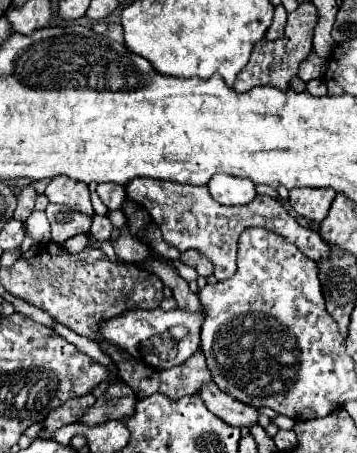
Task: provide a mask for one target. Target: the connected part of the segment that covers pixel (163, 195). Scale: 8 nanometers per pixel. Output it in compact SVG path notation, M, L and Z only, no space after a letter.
M135 178L135 182L129 182L125 186L125 190L131 200L143 204L149 216L153 216L167 244L179 248L179 252L193 248L205 254L215 266L217 280L225 280L235 272L237 238L249 226L261 226L273 230L275 234L281 234L285 240L299 246L299 250L313 260L323 260L331 256L331 248L327 246L327 242L319 238L315 230L299 226L297 220L289 216L283 210L283 206L269 196L255 196L255 200L251 200L249 204L227 208L217 204L205 186L183 186L177 182L147 182L147 178Z

